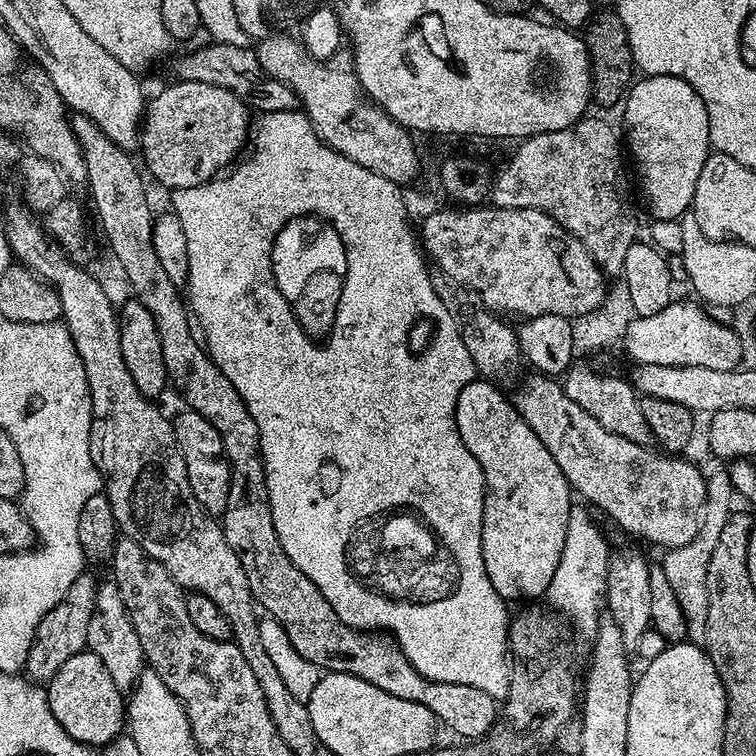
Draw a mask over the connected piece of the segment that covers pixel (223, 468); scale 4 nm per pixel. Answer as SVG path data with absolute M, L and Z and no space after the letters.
M191 410L183 411L174 416L172 429L182 450L182 458L186 462L190 490L211 516L223 517L232 493L232 466L228 462L228 457L224 455L224 439L213 424L202 418L202 414Z

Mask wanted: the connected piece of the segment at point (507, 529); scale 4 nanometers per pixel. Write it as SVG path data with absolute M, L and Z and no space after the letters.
M488 386L481 396L473 390L461 392L456 403L456 429L462 442L466 442L466 450L478 458L484 475L482 558L486 562L486 574L504 601L532 602L547 593L554 570L558 570L558 558L562 558L562 546L566 546L566 522L570 518L574 493L562 470L558 470L558 462L550 458L550 450L546 450L546 446L538 442L538 434L526 426L515 403L496 388L499 387Z

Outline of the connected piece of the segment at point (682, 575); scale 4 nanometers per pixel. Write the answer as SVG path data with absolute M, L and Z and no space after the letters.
M721 470L707 477L706 498L700 521L698 534L681 548L670 548L663 553L662 567L670 582L671 589L681 607L687 628L687 639L692 642L703 641L706 634L706 610L710 606L710 598L706 598L706 574L710 566L710 554L714 554L714 546L718 543L718 534L722 534L722 526L726 526L729 516L734 511L734 493L727 471Z

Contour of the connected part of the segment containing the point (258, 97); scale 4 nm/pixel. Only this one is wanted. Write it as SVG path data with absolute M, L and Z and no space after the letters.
M208 42L205 48L196 48L176 68L176 76L190 82L206 82L210 86L222 86L222 90L230 90L239 100L243 100L249 109L257 113L291 112L297 107L296 91L282 80L268 76L266 70L258 62L255 51L251 47L230 46Z

